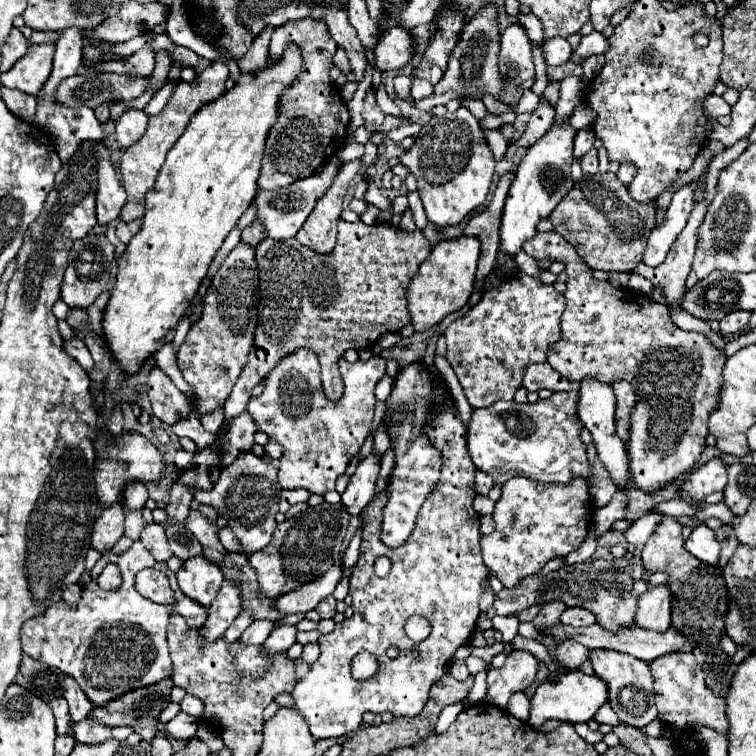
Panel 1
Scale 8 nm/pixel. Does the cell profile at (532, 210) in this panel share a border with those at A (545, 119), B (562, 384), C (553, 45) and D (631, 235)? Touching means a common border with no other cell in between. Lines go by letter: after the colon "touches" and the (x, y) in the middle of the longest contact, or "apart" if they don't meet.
A: touches (539, 138)
B: apart
C: apart
D: touches (562, 199)

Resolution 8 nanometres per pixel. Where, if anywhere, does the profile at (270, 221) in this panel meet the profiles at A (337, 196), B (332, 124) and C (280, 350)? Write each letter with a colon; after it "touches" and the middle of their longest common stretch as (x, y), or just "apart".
A: touches (317, 201)
B: touches (297, 180)
C: touches (279, 239)

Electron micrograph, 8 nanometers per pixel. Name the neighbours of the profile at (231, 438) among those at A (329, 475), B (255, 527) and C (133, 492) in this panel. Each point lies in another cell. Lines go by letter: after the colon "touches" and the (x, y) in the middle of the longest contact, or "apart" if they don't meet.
A: touches (252, 418)
B: touches (237, 457)
C: apart

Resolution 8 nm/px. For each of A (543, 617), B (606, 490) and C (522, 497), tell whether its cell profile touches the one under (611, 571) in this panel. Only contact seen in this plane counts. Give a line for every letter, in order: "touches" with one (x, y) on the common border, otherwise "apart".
A: touches (556, 599)
B: apart
C: touches (522, 578)

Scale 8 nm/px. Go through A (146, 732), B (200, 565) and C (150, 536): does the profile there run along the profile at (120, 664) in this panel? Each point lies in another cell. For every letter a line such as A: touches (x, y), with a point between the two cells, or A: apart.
A: touches (131, 690)
B: touches (186, 594)
C: touches (150, 553)

